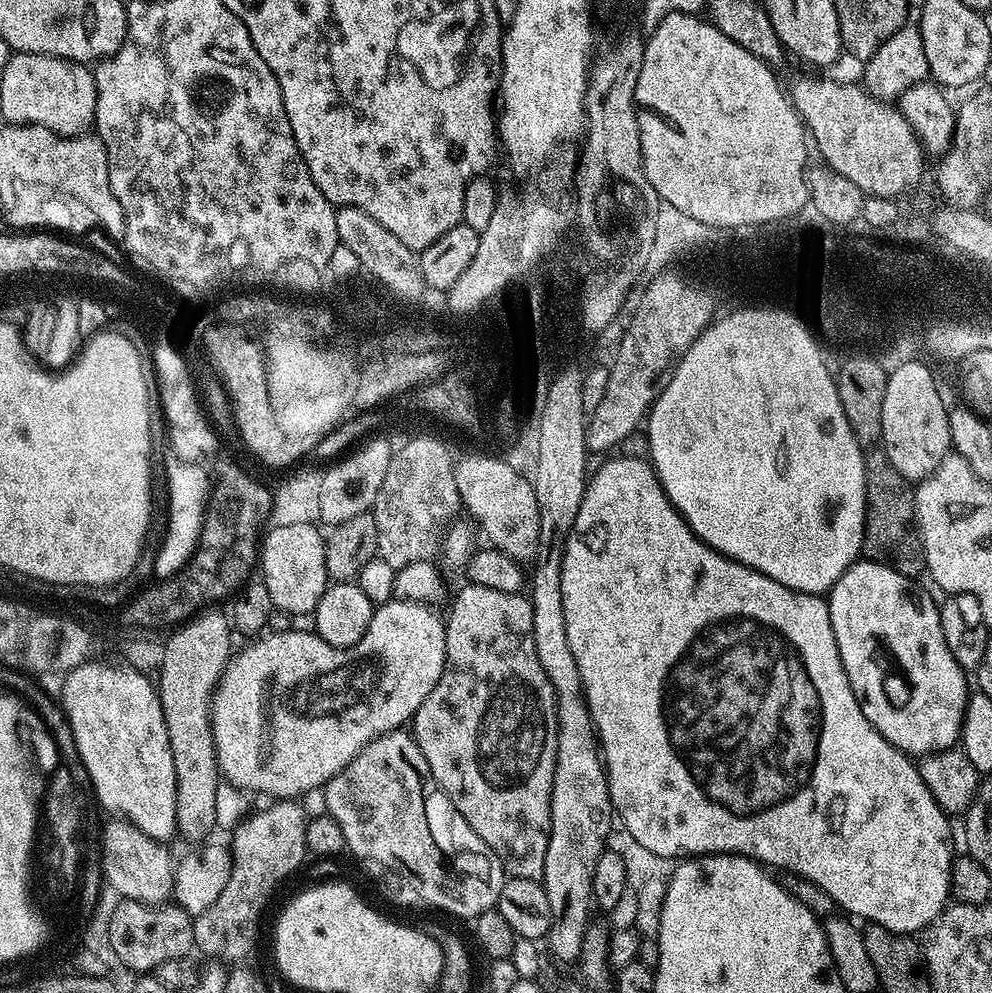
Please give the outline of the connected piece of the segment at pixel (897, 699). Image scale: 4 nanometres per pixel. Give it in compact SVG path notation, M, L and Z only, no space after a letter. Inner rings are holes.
M861 559L848 567L842 578L838 578L826 599L834 638L838 642L838 654L842 658L846 678L862 706L862 714L866 714L874 730L878 730L886 742L909 758L919 758L957 747L970 695L970 680L958 662L954 662L950 646L946 646L946 638L942 638L937 601L932 601L912 584L915 583L909 577L884 564Z

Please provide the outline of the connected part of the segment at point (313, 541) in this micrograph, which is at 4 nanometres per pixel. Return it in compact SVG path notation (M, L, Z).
M306 522L288 526L271 525L262 536L262 547L258 552L258 572L264 575L261 576L262 583L266 586L266 590L270 590L270 602L273 609L289 612L293 618L300 618L307 612L308 615L315 613L318 602L330 583L326 570L326 550L324 549L326 536L323 531L320 533L318 529L316 524Z

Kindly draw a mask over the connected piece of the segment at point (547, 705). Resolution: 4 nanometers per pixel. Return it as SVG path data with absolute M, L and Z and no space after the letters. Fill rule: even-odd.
M471 582L465 585L457 590L452 609L446 612L444 669L434 690L426 694L426 702L418 706L410 721L410 731L430 766L437 789L447 794L458 814L466 818L470 830L494 850L505 873L540 880L550 838L550 798L556 765L554 686L550 686L550 678L546 678L546 670L542 670L534 650L531 599L520 592L490 590L490 586Z

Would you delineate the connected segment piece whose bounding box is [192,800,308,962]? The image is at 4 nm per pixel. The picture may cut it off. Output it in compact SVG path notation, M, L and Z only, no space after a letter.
M278 800L271 804L274 805L256 814L254 812L251 813L248 817L245 817L243 823L241 823L239 827L233 829L233 832L231 833L232 844L230 843L230 851L232 853L232 866L230 876L226 880L226 885L223 886L221 894L218 894L218 898L216 898L214 902L212 902L210 906L202 912L202 914L193 917L192 929L194 930L195 938L194 946L198 952L200 950L202 953L208 956L214 956L216 958L222 958L224 960L236 960L232 962L243 961L240 959L246 957L251 952L256 942L256 938L258 936L258 926L260 924L260 914L265 908L268 900L271 898L274 890L284 878L288 877L301 864L304 856L306 857L307 855L308 851L305 846L305 826L308 821L308 816L307 813L304 811L303 805L294 800Z

